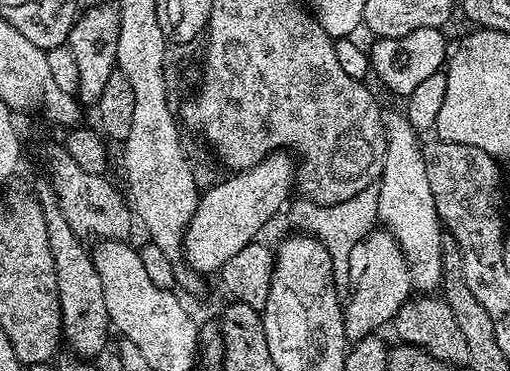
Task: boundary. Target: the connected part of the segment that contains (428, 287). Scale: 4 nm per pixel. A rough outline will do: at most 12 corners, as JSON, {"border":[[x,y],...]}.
{"border":[[388,112],[375,194],[412,286],[443,284],[445,230],[429,191],[420,134]]}

